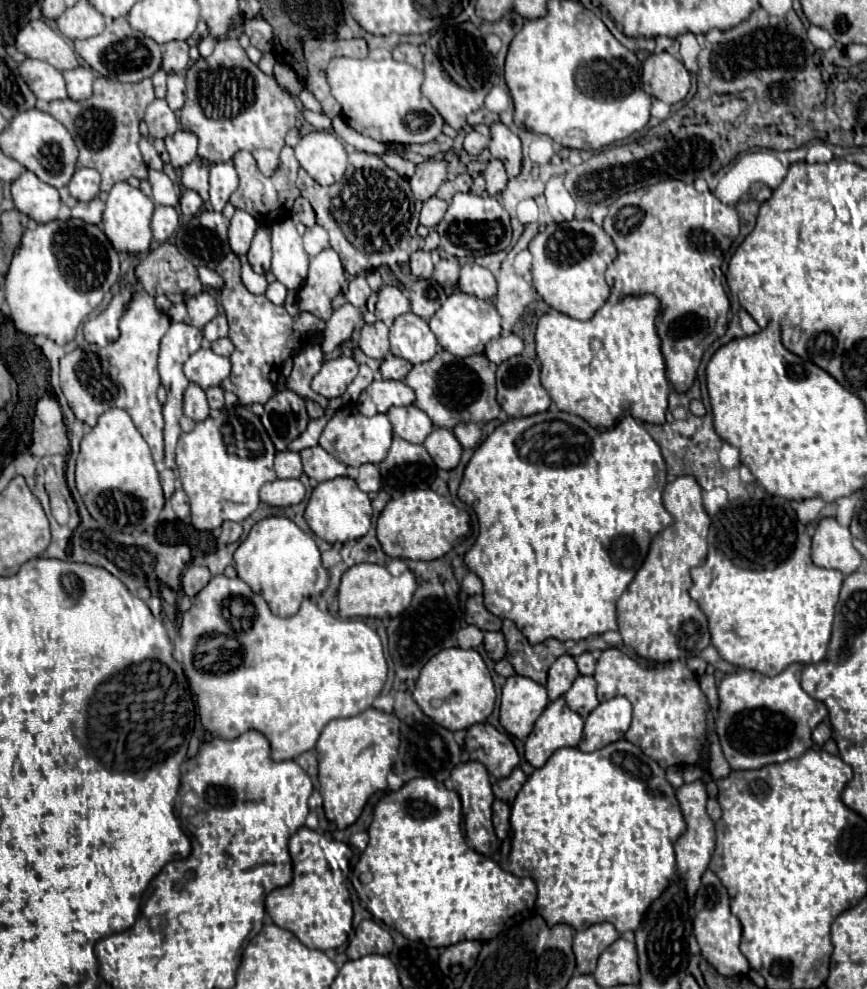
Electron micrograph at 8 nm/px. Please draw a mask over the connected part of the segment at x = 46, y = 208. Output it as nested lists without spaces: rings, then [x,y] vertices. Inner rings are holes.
[[[24,171],[12,183],[12,199],[16,203],[16,209],[32,217],[36,223],[48,223],[58,217],[58,189],[40,181],[32,171]]]

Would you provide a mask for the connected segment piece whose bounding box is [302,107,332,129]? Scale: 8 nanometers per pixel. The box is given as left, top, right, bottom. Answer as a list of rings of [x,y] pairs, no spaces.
[[[302,109],[302,115],[304,115],[304,119],[308,121],[308,123],[312,123],[316,129],[332,129],[330,127],[330,119],[326,117],[326,115],[320,115],[320,113],[314,113],[314,111],[310,111],[310,109]]]

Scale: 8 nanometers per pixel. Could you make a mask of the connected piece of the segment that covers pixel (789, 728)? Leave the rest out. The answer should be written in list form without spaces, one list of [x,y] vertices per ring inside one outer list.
[[[792,663],[788,665],[782,673],[768,677],[756,671],[738,671],[738,673],[728,673],[720,685],[718,685],[718,719],[716,719],[716,733],[720,737],[720,745],[724,751],[724,757],[728,765],[738,771],[738,769],[760,769],[770,763],[782,763],[792,757],[804,755],[812,747],[812,729],[824,721],[828,715],[828,709],[822,701],[812,699],[802,687],[800,687],[800,673],[802,665]]]

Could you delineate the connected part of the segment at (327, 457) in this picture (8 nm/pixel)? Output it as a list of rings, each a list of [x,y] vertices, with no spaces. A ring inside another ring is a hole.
[[[320,445],[308,447],[300,451],[304,473],[316,481],[328,481],[346,475],[346,465],[336,461],[330,453],[326,453]]]

